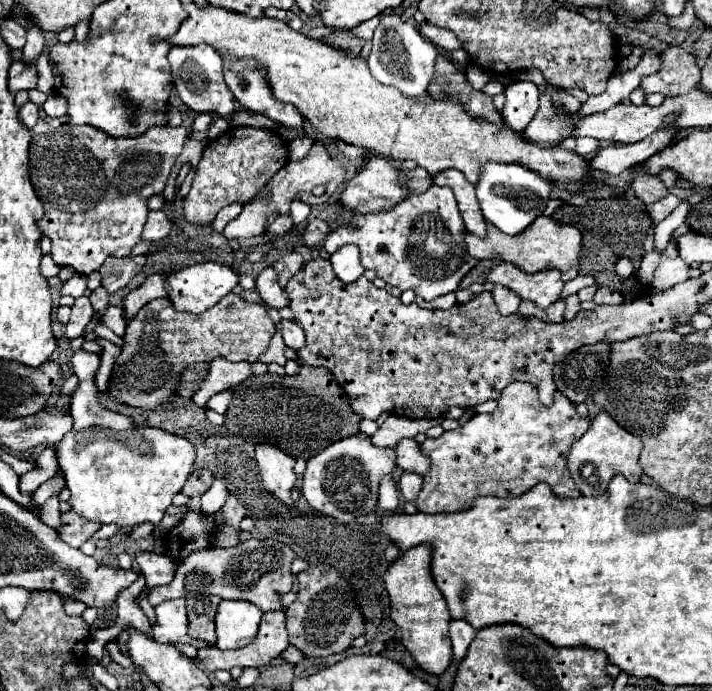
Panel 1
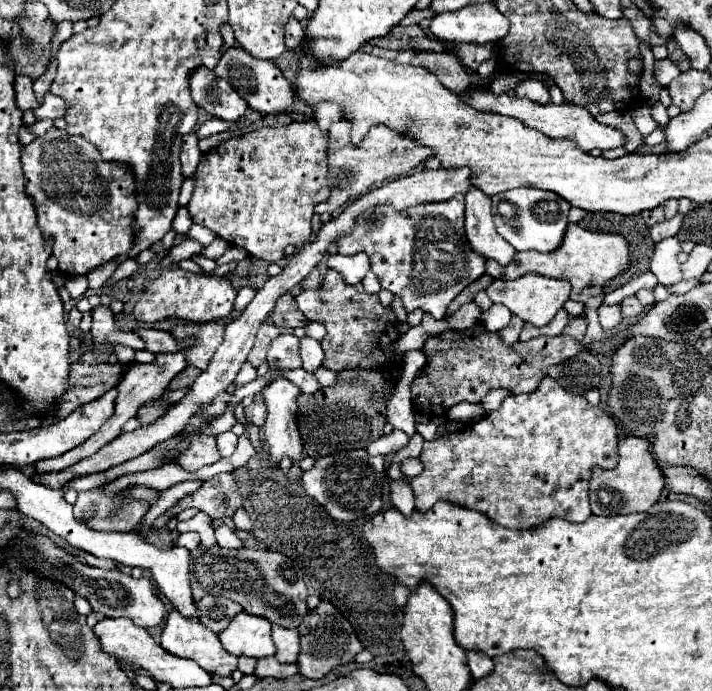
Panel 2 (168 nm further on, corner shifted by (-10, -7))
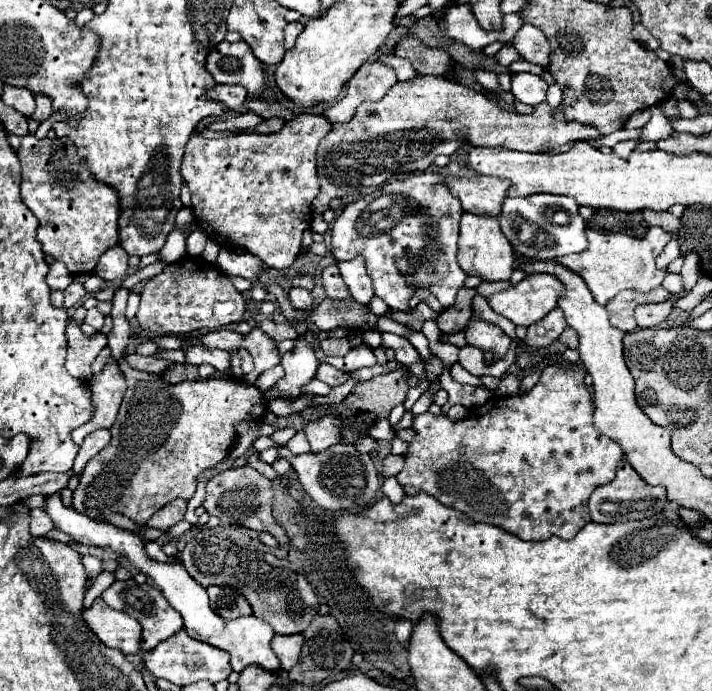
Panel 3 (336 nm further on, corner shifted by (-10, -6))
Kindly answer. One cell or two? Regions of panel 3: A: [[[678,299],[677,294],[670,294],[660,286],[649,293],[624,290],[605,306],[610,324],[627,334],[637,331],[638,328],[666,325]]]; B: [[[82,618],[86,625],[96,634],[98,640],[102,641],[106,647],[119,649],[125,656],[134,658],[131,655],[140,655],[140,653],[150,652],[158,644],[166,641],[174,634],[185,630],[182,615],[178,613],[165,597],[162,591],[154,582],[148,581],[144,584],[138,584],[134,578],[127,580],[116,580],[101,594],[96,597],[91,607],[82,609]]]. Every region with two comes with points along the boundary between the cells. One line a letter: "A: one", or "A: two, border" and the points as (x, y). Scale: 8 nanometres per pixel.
A: two, border (671, 295), (664, 301), (640, 304), (633, 314), (639, 327)
B: two, border (100, 597), (112, 608), (125, 611), (140, 625), (139, 649), (141, 652)

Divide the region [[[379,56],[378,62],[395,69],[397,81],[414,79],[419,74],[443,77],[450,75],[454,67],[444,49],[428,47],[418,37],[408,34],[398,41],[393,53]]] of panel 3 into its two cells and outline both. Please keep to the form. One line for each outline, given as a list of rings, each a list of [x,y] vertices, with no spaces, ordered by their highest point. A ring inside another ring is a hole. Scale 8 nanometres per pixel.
[[[414,35],[402,37],[394,47],[393,54],[410,61],[420,75],[443,77],[450,75],[454,67],[452,58],[444,49],[428,47]]]
[[[393,53],[381,54],[379,56],[378,62],[385,63],[391,69],[395,69],[397,81],[414,79],[414,77],[419,75],[413,65],[410,64],[410,61],[407,61],[405,58],[397,57]]]

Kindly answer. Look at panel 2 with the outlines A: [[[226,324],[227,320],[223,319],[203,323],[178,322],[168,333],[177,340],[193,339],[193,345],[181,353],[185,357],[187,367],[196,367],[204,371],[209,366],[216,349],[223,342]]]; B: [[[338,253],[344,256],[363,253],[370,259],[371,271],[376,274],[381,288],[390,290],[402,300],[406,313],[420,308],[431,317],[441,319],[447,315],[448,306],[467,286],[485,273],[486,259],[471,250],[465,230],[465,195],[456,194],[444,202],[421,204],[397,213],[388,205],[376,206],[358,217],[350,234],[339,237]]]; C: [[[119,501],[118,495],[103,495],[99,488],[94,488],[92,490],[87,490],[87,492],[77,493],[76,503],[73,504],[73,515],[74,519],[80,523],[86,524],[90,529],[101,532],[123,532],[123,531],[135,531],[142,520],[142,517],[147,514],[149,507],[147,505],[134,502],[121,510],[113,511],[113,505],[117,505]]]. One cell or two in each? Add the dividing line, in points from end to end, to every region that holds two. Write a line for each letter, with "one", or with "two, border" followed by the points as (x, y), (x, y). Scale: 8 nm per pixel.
A: one
B: one
C: one

